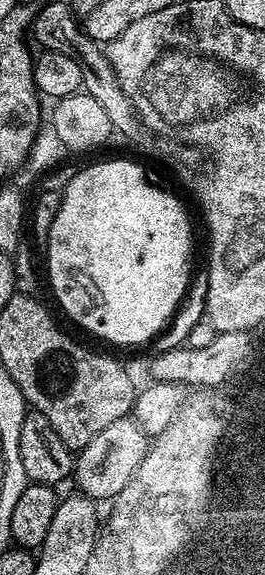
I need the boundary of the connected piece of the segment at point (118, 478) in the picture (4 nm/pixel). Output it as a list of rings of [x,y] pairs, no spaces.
[[[124,418],[105,426],[93,442],[89,442],[74,457],[73,480],[79,483],[78,491],[96,502],[110,501],[125,489],[126,483],[142,464],[149,445],[148,433],[133,418]]]

